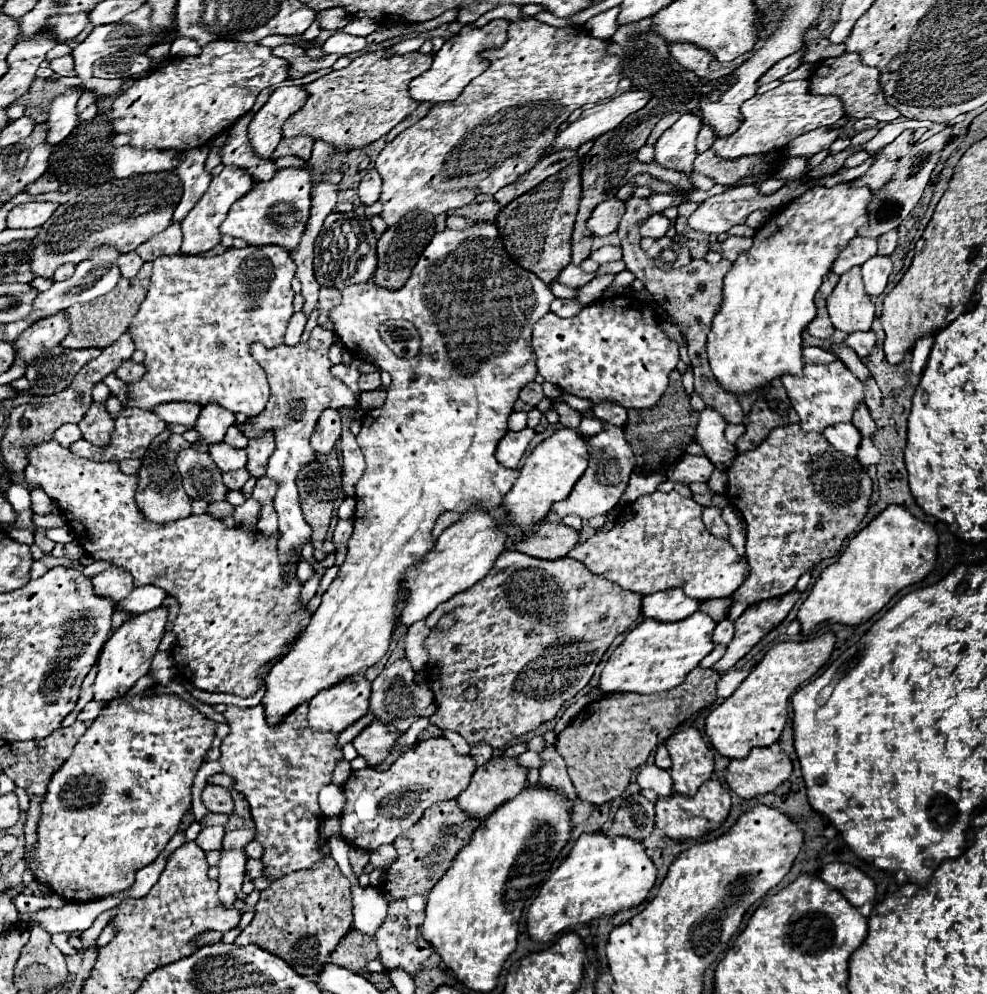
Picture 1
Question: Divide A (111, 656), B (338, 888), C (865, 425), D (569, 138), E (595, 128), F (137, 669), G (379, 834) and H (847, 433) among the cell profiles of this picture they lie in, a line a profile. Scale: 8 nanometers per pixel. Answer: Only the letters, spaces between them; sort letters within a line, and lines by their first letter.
A F
B
C
D E
G
H

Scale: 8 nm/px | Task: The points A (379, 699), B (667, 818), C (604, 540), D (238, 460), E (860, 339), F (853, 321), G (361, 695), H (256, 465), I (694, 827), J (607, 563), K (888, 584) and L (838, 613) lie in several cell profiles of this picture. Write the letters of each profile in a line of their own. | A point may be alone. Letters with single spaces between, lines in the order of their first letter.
A
B I
C J
D
E
F
G
H
K L

